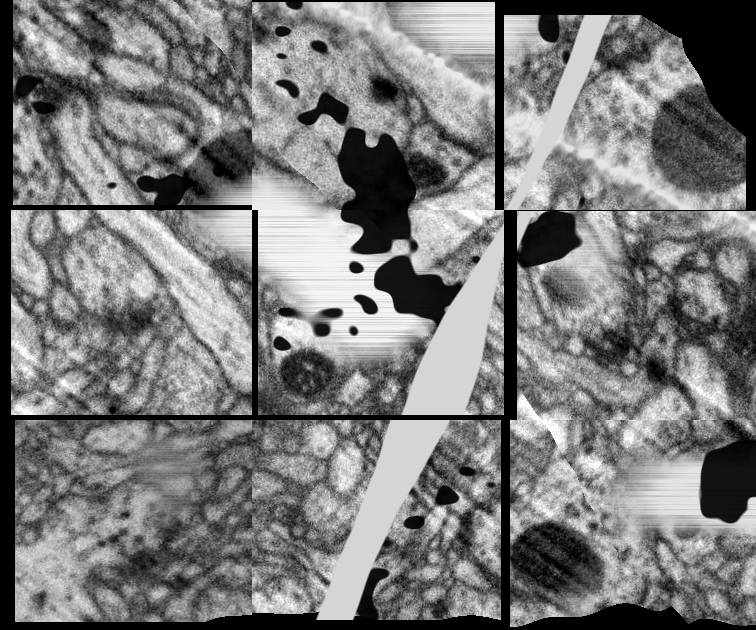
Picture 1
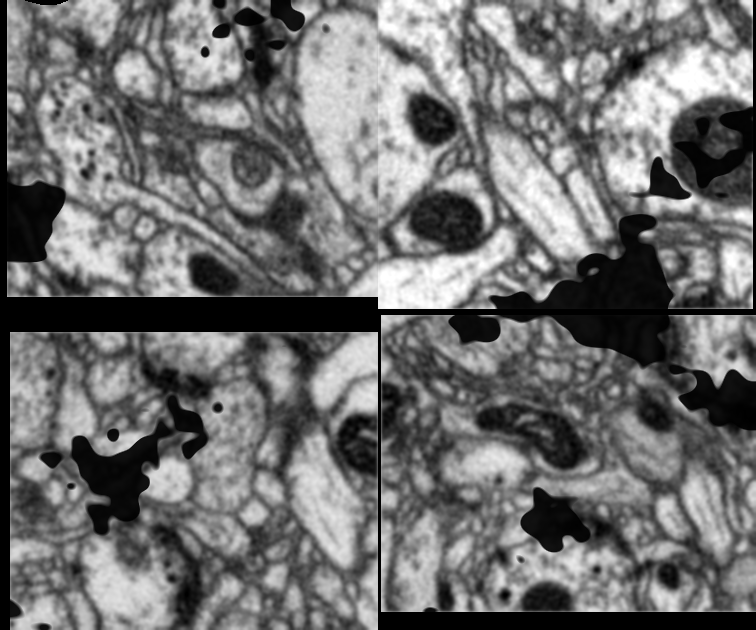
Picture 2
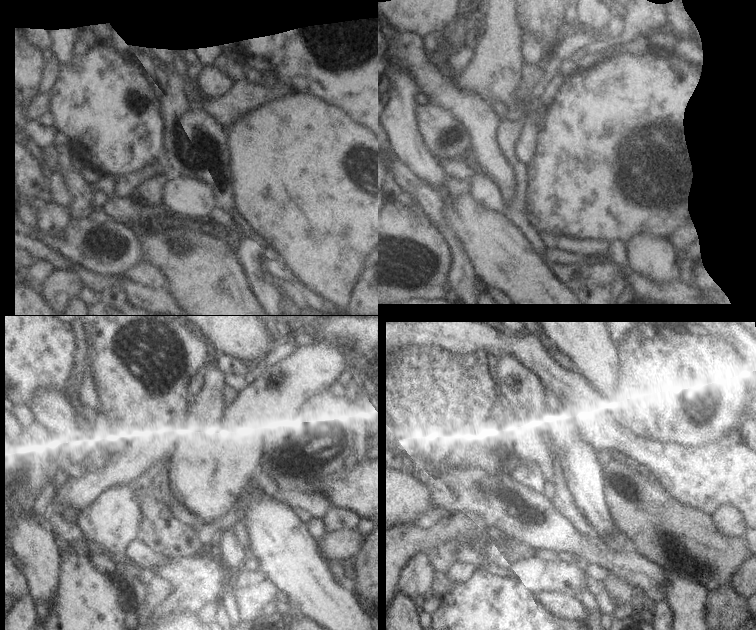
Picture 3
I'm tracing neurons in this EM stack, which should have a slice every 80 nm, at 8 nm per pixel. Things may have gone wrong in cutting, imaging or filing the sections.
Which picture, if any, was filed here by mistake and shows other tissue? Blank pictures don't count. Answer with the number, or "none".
none

